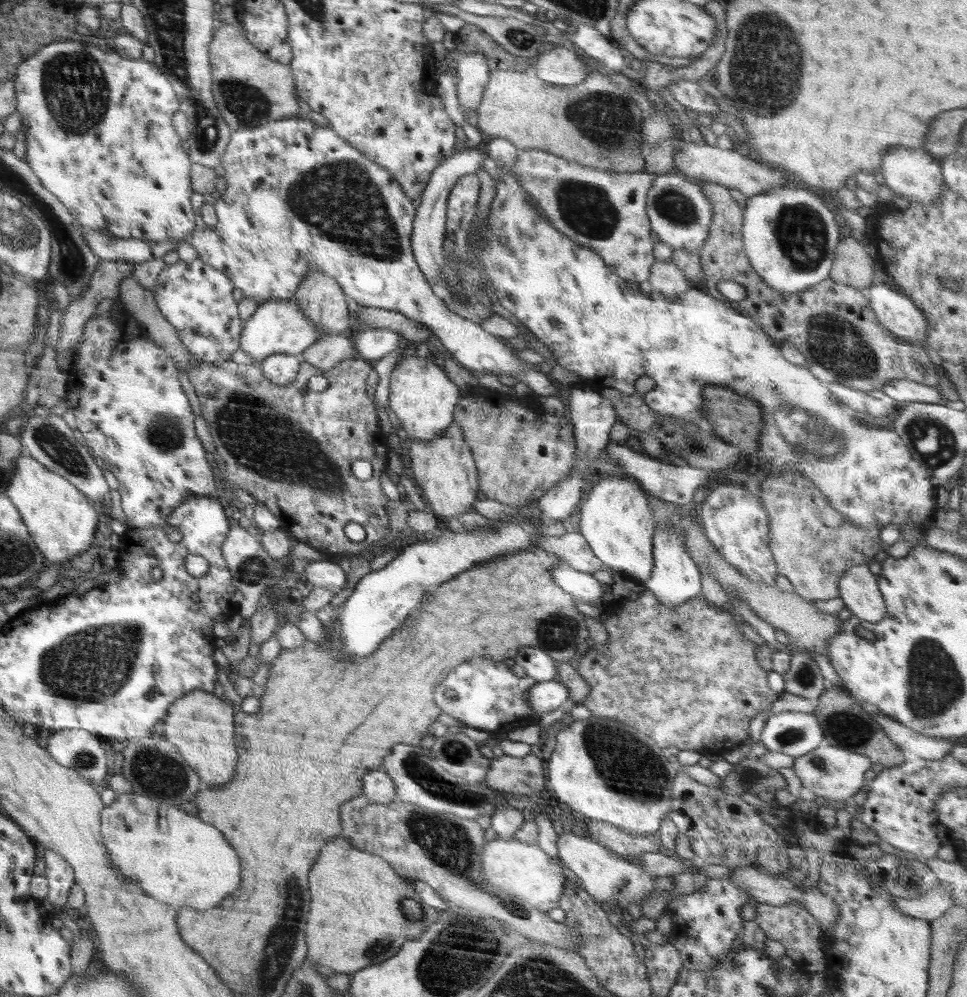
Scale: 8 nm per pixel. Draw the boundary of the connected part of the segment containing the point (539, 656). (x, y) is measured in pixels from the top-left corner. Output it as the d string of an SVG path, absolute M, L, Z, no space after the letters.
M523 646L513 656L511 664L522 666L524 674L537 680L537 682L547 682L556 677L554 659L550 658L549 654L539 648Z

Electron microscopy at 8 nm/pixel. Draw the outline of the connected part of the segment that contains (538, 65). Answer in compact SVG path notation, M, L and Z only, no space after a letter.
M555 45L549 52L536 56L533 73L544 82L556 86L570 86L580 84L589 71L578 54L566 47Z

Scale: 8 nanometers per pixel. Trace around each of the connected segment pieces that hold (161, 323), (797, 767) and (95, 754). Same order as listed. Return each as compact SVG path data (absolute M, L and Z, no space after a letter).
M132 274L121 278L118 300L129 316L134 317L148 332L147 337L152 342L175 356L174 362L177 363L178 370L188 374L189 370L197 365L197 357L184 346L174 325L164 318L153 293L144 288Z
M827 743L796 758L793 765L794 772L800 778L803 786L829 801L851 800L866 782L866 770L872 768L876 767L867 756Z
M64 729L51 733L46 748L62 766L77 770L87 781L104 787L110 775L101 741L87 730Z

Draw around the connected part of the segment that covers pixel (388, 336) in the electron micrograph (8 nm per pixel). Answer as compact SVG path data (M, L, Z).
M387 328L367 329L354 336L354 343L360 358L368 362L378 361L398 347L401 337L401 334Z

